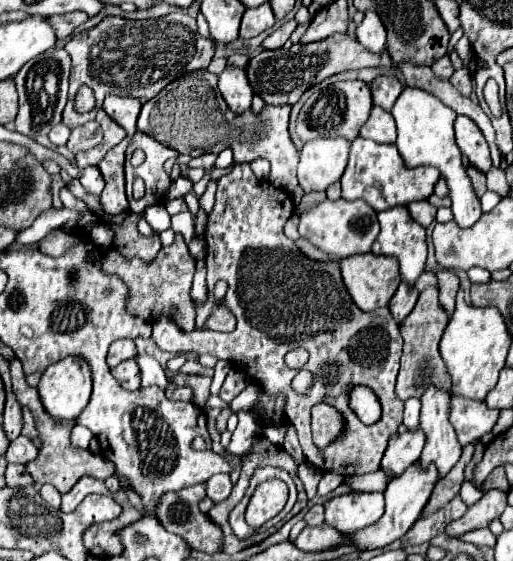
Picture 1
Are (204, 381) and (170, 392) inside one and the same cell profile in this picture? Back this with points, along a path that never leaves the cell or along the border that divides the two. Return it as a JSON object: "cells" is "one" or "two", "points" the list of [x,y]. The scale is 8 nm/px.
{"cells":"two","points":[[186,386],[192,389],[192,394],[194,394],[192,402]]}

